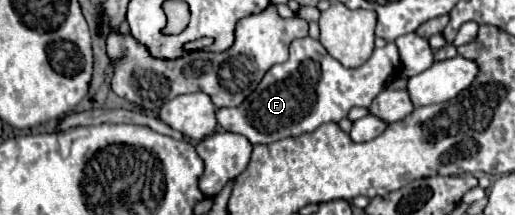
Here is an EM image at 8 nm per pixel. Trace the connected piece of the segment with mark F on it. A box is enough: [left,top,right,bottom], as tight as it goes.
[217,36,401,144]

